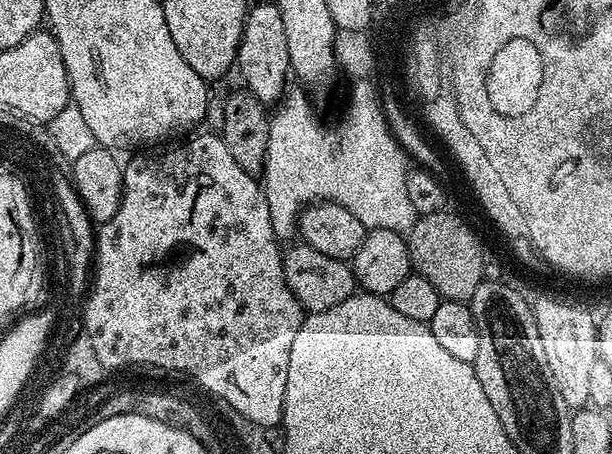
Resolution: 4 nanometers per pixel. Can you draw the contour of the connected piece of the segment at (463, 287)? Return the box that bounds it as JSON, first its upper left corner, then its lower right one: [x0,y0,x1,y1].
[408,210,488,302]

